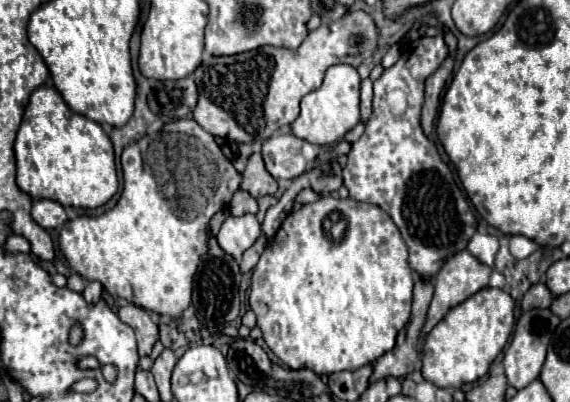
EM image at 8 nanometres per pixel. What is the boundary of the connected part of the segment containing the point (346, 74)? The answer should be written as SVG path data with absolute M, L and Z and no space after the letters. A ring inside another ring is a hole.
M337 64L325 72L325 80L321 88L309 92L301 100L301 114L291 124L291 134L301 140L313 142L315 146L331 146L343 140L343 136L357 124L359 120L359 84L361 78L353 66Z

